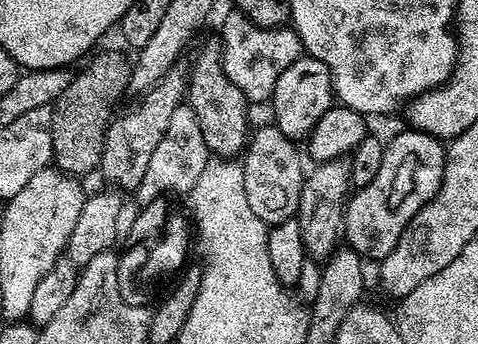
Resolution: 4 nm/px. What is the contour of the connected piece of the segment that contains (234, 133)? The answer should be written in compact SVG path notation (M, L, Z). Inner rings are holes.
M214 39L208 42L199 51L194 67L192 65L189 68L188 108L194 112L194 117L199 123L200 135L215 158L233 158L245 146L248 140L248 128L246 129L248 102L240 87L236 87L236 83L232 83L224 71L221 40Z

